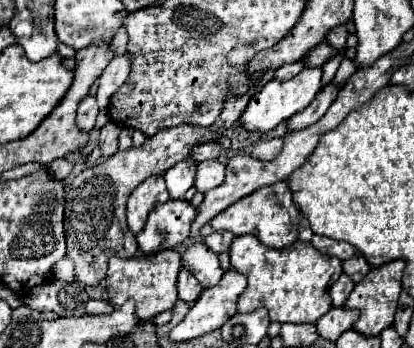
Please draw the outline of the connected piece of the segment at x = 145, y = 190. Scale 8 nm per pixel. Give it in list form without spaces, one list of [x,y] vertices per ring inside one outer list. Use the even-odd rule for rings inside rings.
[[[150,176],[146,182],[138,184],[128,198],[128,228],[132,234],[142,232],[146,218],[154,206],[168,200],[168,190],[162,176]]]

